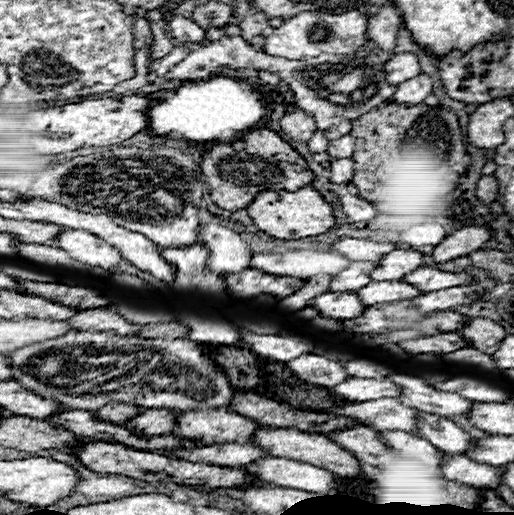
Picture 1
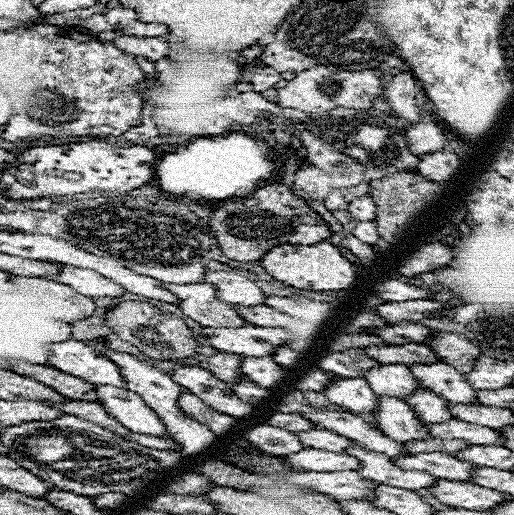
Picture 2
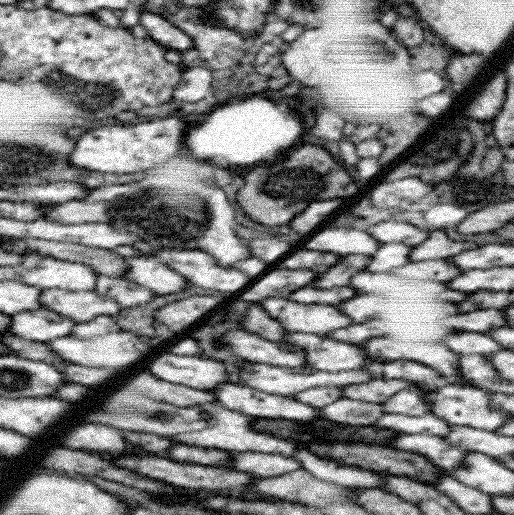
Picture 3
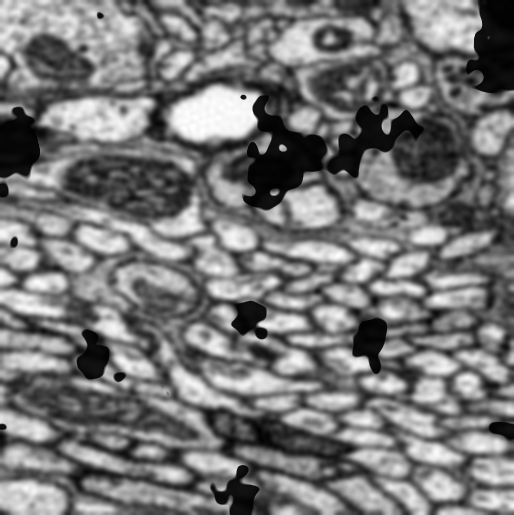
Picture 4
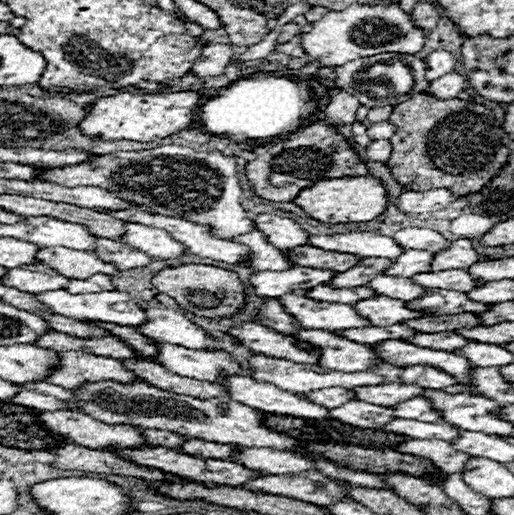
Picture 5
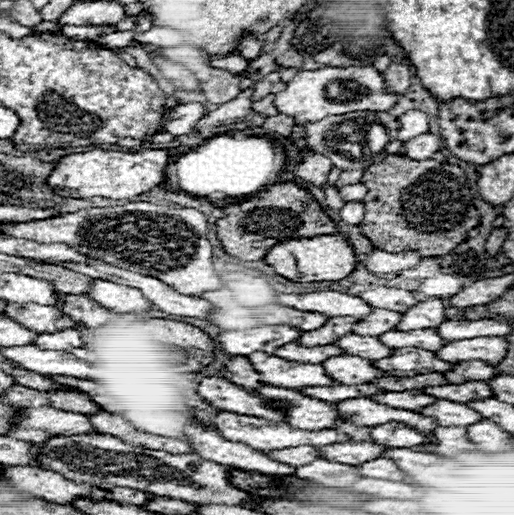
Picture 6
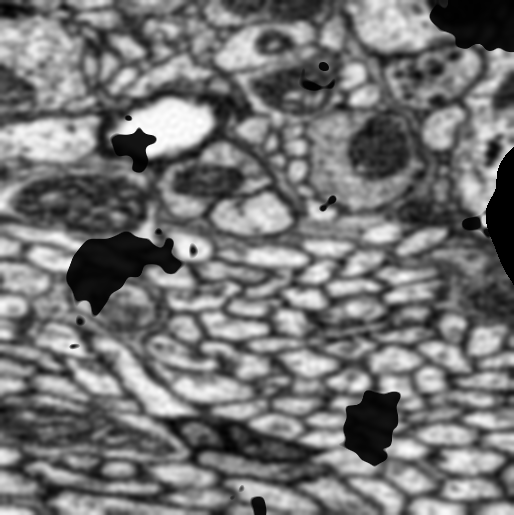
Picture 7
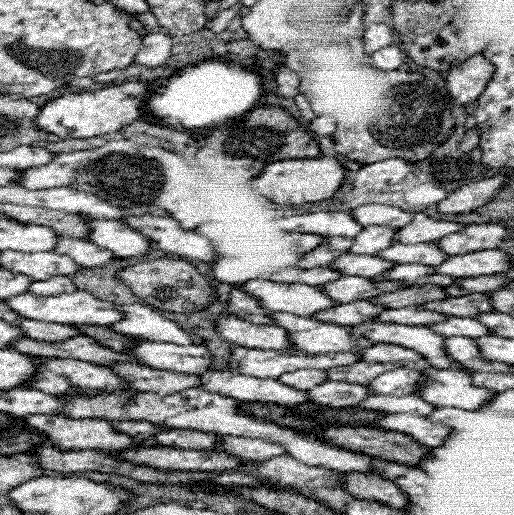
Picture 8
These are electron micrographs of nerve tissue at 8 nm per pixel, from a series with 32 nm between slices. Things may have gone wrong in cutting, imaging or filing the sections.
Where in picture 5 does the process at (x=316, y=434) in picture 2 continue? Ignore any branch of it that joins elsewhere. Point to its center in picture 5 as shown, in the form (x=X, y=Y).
(x=420, y=408)

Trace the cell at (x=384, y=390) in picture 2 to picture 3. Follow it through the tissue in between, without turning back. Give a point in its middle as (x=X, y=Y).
(x=465, y=343)

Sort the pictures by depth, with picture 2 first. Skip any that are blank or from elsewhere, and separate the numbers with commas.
2, 1, 7, 4, 6, 5, 3, 8

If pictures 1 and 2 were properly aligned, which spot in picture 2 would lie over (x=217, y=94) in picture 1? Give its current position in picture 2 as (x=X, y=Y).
(x=229, y=151)

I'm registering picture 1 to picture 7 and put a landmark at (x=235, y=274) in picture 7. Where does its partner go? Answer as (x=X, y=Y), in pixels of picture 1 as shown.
(x=273, y=287)

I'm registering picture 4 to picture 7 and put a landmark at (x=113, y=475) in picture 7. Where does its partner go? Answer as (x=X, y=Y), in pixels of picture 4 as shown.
(x=137, y=457)

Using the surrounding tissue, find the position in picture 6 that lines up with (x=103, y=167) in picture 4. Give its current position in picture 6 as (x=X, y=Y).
(x=112, y=221)

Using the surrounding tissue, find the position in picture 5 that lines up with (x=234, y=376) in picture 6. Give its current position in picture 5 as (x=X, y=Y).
(x=262, y=318)

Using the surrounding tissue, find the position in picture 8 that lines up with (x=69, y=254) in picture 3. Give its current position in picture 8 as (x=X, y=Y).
(x=26, y=216)

